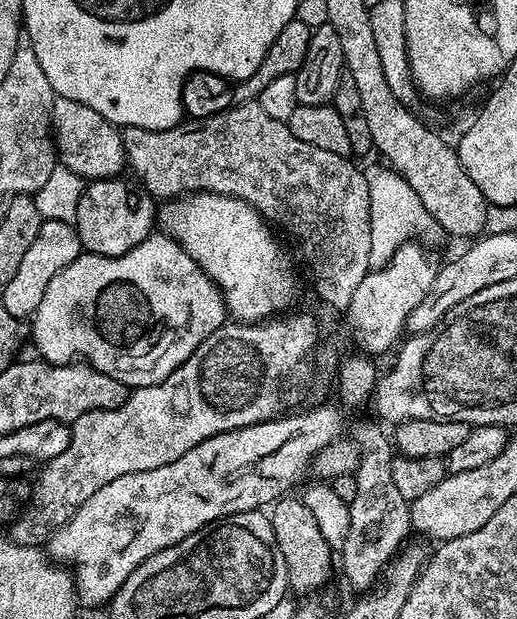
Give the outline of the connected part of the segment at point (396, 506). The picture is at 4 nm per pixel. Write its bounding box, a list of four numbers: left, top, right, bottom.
[341,421,412,592]

